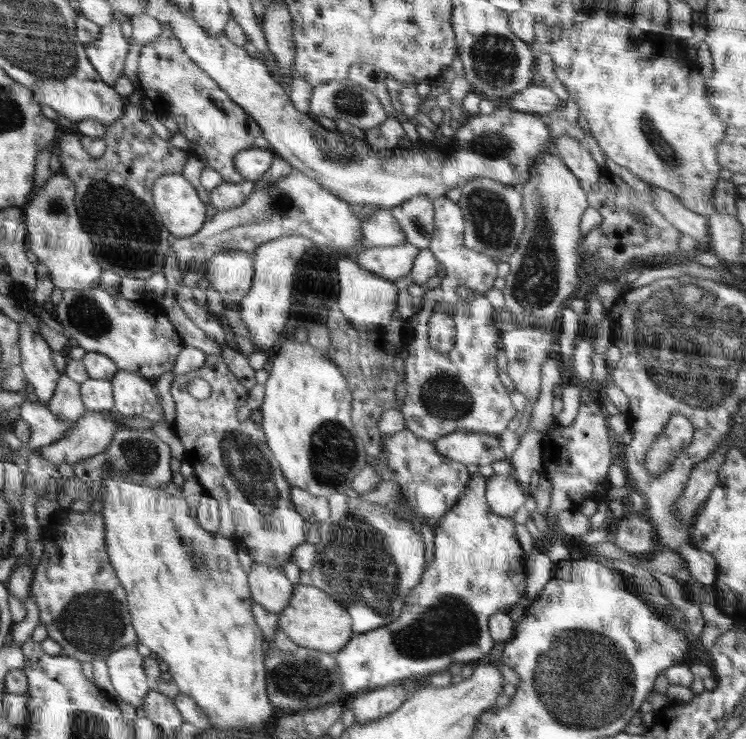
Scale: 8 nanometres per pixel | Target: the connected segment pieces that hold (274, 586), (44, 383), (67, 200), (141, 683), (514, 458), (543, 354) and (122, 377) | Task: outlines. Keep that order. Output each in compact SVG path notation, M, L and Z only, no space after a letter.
M254 563L247 576L248 586L252 600L260 603L264 610L277 615L284 611L289 605L293 595L295 584L293 584L284 574L283 567L268 566L263 563Z
M27 321L19 322L19 349L25 380L32 385L38 402L47 405L61 377L52 360L53 350Z
M59 172L48 178L38 192L32 192L28 204L23 208L25 217L25 227L29 238L28 248L36 254L40 263L49 270L49 274L55 288L62 290L84 290L99 287L99 281L102 275L102 268L98 266L98 262L94 260L94 252L92 252L92 239L84 232L78 211L76 210L74 199L76 194L75 186L72 179Z
M136 645L124 647L106 658L109 679L116 696L137 708L152 687Z
M522 429L519 435L519 445L515 453L509 458L509 461L513 467L512 476L523 488L529 487L534 470L539 472L543 470L540 446L544 434L535 430Z
M518 327L512 331L500 333L502 348L504 348L508 361L506 376L509 376L510 380L514 382L516 392L521 392L527 398L527 413L532 410L540 394L540 368L548 360L548 355L551 355L553 350L552 335L552 332L536 327Z
M117 370L109 380L113 388L113 409L126 416L146 418L152 425L164 417L152 384L131 370Z

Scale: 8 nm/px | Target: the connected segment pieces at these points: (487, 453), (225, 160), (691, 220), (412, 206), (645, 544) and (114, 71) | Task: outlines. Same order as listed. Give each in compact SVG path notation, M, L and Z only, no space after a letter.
M456 431L434 443L439 454L465 465L492 464L506 458L497 435Z
M164 27L162 33L154 41L142 46L140 60L138 60L137 76L139 90L144 90L143 94L146 94L146 88L156 88L156 90L160 90L162 94L168 96L168 106L170 106L170 112L176 120L178 133L189 140L192 155L200 159L206 167L217 170L224 182L237 183L244 181L243 174L235 169L234 158L236 154L255 147L256 138L262 136L260 127L254 118L248 116L241 106L238 106L216 85L212 78L208 77L208 74L204 73L204 70L201 70L190 60L170 27Z
M650 185L653 207L680 233L696 239L703 249L709 246L708 217L688 210L681 200L668 190Z
M415 196L391 209L408 243L427 249L434 232L434 211L430 198Z
M630 515L619 522L619 526L611 533L611 540L616 547L630 555L645 556L655 550L655 530L644 522L644 517Z
M112 14L112 23L100 27L100 37L96 42L86 45L88 61L94 70L108 86L114 88L114 83L122 75L126 56L128 55L128 39L121 32L124 22L122 14Z

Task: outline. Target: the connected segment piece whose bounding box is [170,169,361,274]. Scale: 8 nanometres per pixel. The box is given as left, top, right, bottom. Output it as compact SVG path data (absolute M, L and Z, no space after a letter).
M293 169L287 177L279 178L265 189L254 187L240 206L216 210L212 218L206 219L203 227L196 234L172 238L170 248L174 250L174 254L180 259L182 273L187 272L194 265L194 268L203 274L205 264L213 254L228 250L253 253L259 245L288 235L302 235L308 237L314 245L326 245L335 248L338 252L345 252L348 247L353 247L359 241L361 237L360 223L361 220L352 212L349 203L340 200L335 194L326 190L321 184L318 184L317 180Z

